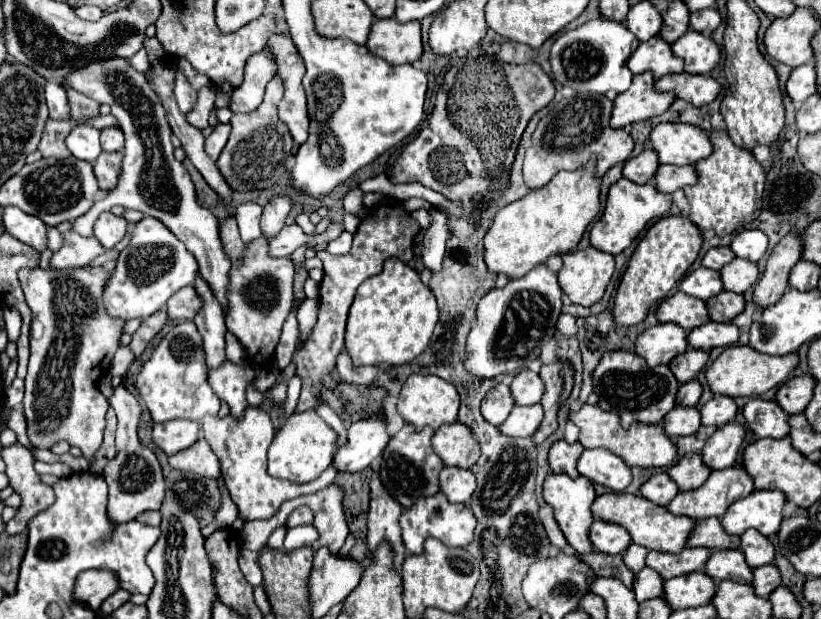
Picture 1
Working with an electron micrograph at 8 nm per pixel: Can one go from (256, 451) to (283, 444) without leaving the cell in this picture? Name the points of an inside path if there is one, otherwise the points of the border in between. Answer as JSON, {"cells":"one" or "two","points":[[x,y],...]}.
{"cells":"two","points":[[276,431],[267,454],[267,470],[272,477],[279,480],[306,484],[321,477],[322,473],[332,465]]}

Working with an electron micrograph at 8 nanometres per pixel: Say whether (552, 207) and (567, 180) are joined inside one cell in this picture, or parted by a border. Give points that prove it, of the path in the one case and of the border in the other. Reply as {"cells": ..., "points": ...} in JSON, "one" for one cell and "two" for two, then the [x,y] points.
{"cells":"one","points":[[566,195]]}

